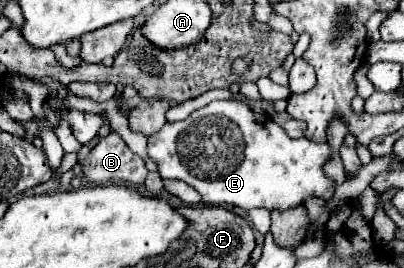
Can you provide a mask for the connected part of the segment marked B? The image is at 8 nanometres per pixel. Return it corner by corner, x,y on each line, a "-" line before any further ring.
114,131
100,139
88,157
80,161
80,167
90,183
128,183
132,187
142,187
148,173
144,159
132,153

